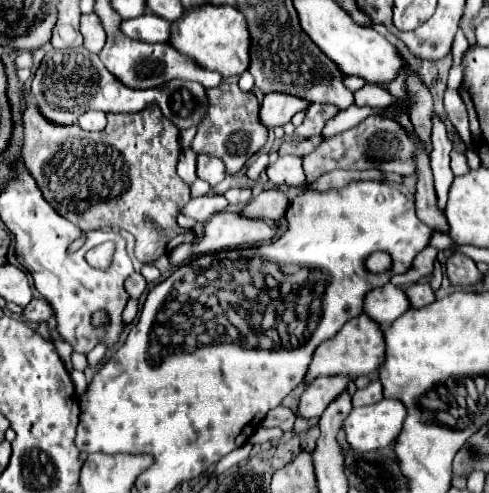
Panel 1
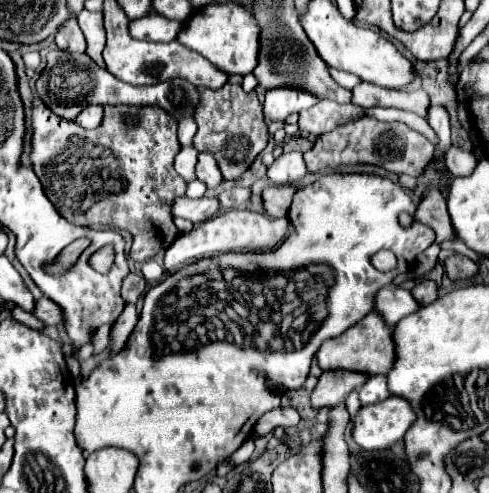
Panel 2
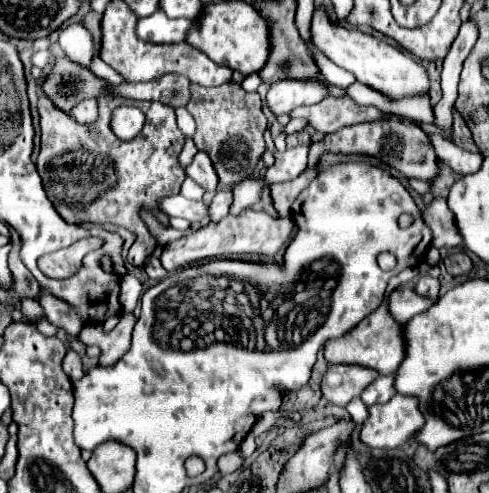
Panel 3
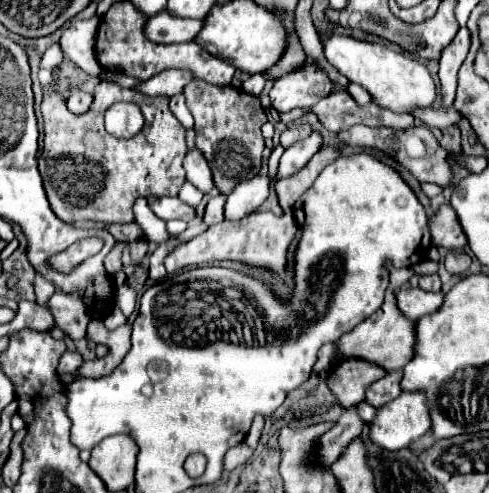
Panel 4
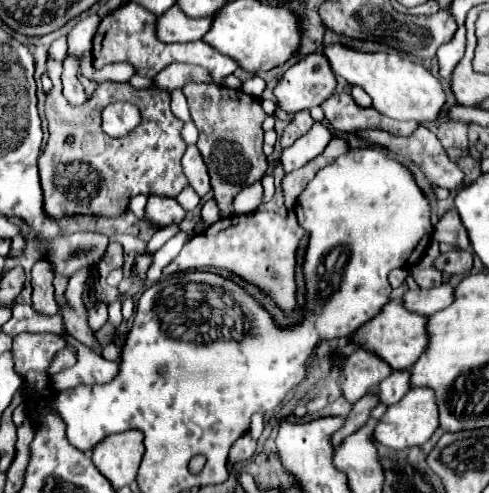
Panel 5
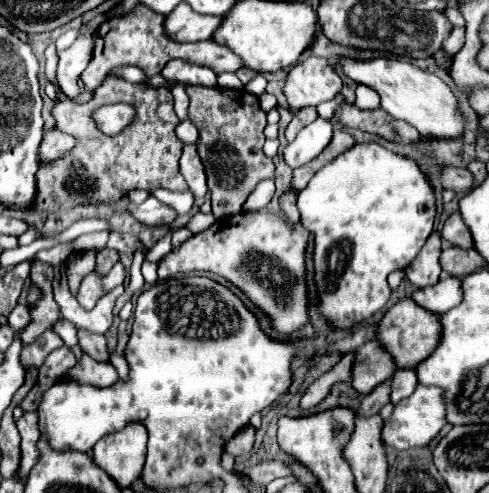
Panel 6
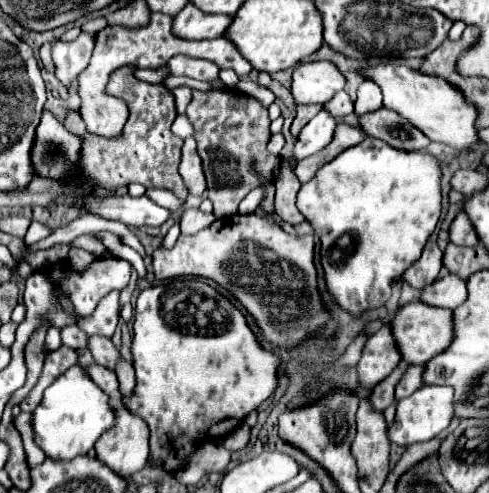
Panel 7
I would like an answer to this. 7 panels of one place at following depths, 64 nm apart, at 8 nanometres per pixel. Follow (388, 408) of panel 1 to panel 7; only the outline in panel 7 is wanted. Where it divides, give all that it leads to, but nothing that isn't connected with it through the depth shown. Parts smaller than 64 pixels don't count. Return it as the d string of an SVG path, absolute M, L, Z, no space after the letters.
M422 386L408 398L400 398L396 406L396 422L390 426L388 436L396 446L408 446L414 442L426 442L436 438L454 416L454 388L452 386Z

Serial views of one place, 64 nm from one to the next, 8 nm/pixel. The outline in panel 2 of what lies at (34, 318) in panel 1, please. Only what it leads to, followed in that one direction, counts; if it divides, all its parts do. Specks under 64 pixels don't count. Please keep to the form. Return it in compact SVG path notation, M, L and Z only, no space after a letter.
M42 296L40 300L36 300L36 308L34 314L46 322L48 326L64 326L64 312L60 310L60 306L56 302L52 302L48 296Z

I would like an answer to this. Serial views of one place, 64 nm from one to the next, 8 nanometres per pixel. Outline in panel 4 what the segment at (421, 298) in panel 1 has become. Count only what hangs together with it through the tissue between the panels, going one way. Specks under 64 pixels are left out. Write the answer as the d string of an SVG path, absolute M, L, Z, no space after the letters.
M438 274L420 276L420 288L428 290L428 292L438 292L440 290L440 276Z

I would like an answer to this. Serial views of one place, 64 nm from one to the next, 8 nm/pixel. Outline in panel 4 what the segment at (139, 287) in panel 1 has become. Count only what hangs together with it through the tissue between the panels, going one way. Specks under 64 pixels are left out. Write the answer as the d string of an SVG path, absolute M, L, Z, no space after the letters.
M122 284L120 288L116 288L114 302L120 306L120 310L124 312L124 316L128 318L134 312L134 308L136 308L136 292L130 286Z

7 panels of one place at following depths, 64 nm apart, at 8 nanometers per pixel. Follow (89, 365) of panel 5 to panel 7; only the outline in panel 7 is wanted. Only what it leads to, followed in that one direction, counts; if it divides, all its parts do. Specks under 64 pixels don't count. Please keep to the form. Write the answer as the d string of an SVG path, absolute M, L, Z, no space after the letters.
M98 364L88 366L86 372L110 396L110 404L112 404L114 416L116 416L114 428L108 428L104 432L104 436L98 438L98 442L96 442L96 454L112 470L120 472L122 476L132 476L134 472L138 472L138 470L144 468L144 464L148 460L148 454L150 454L150 448L148 448L148 426L146 426L146 422L140 416L136 416L136 414L132 414L132 412L126 410L126 406L122 402L122 394L118 390L118 380L116 380L114 372L108 372L108 368L100 368Z

